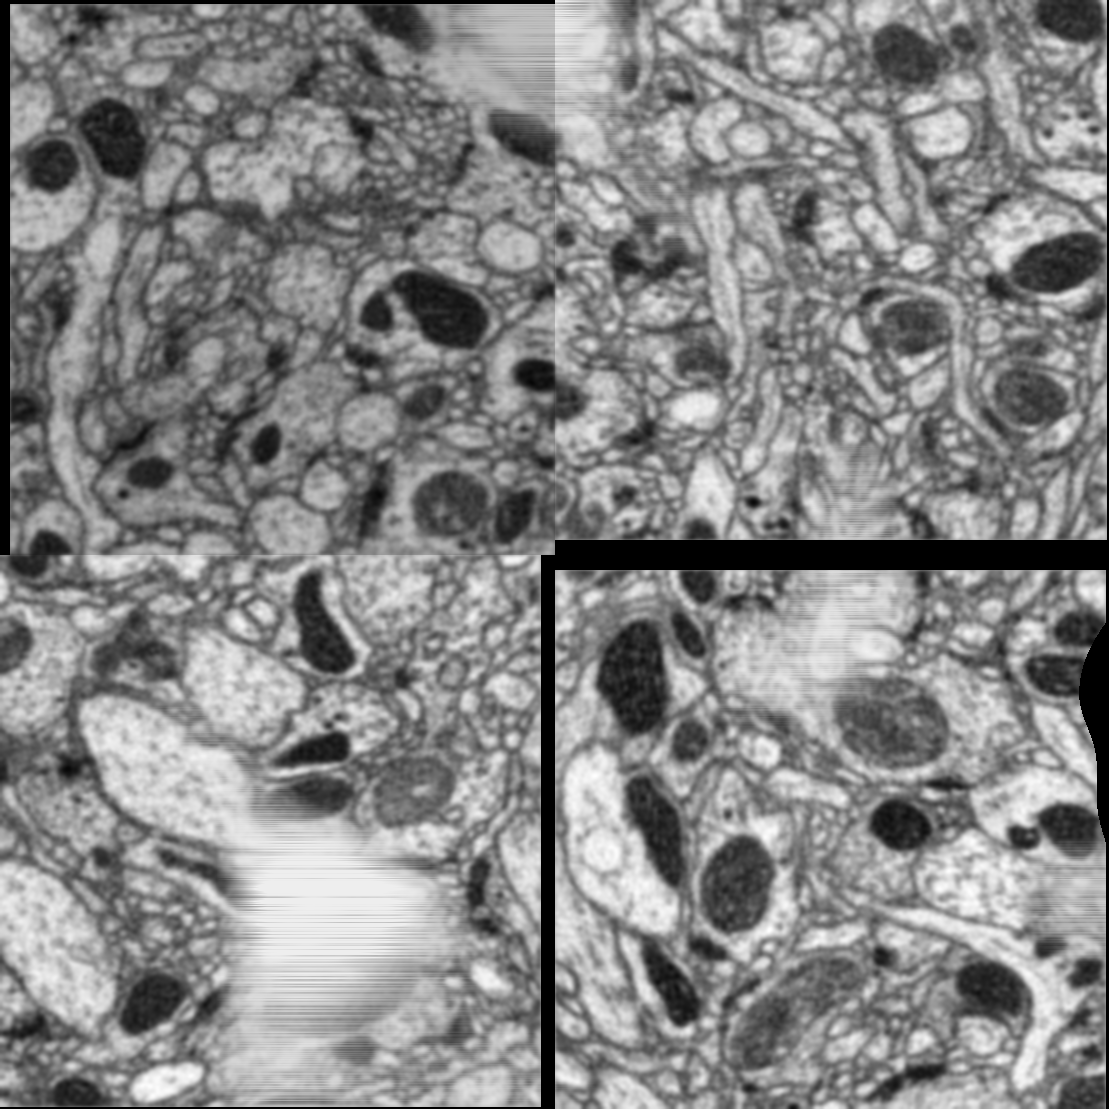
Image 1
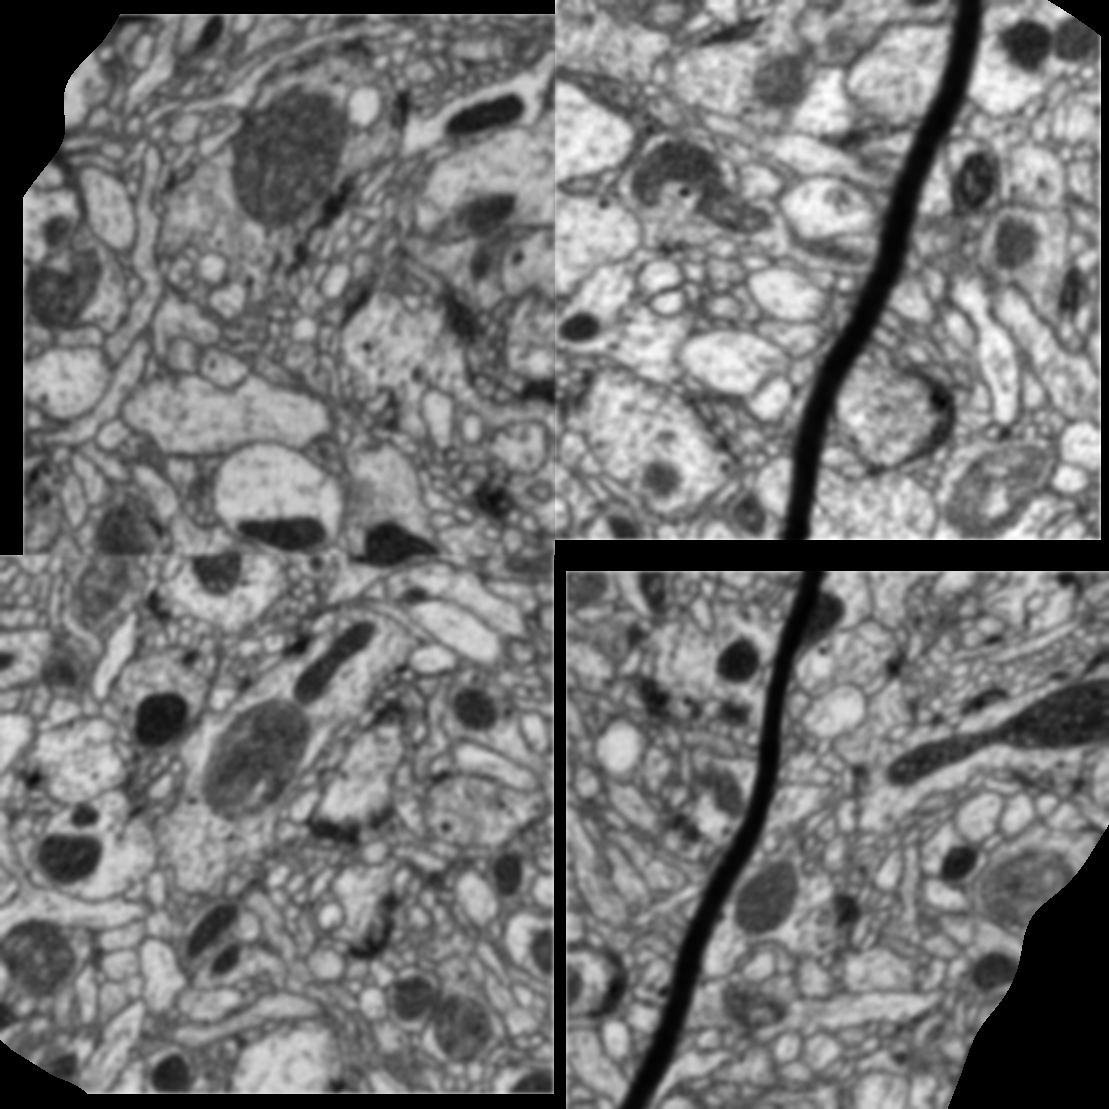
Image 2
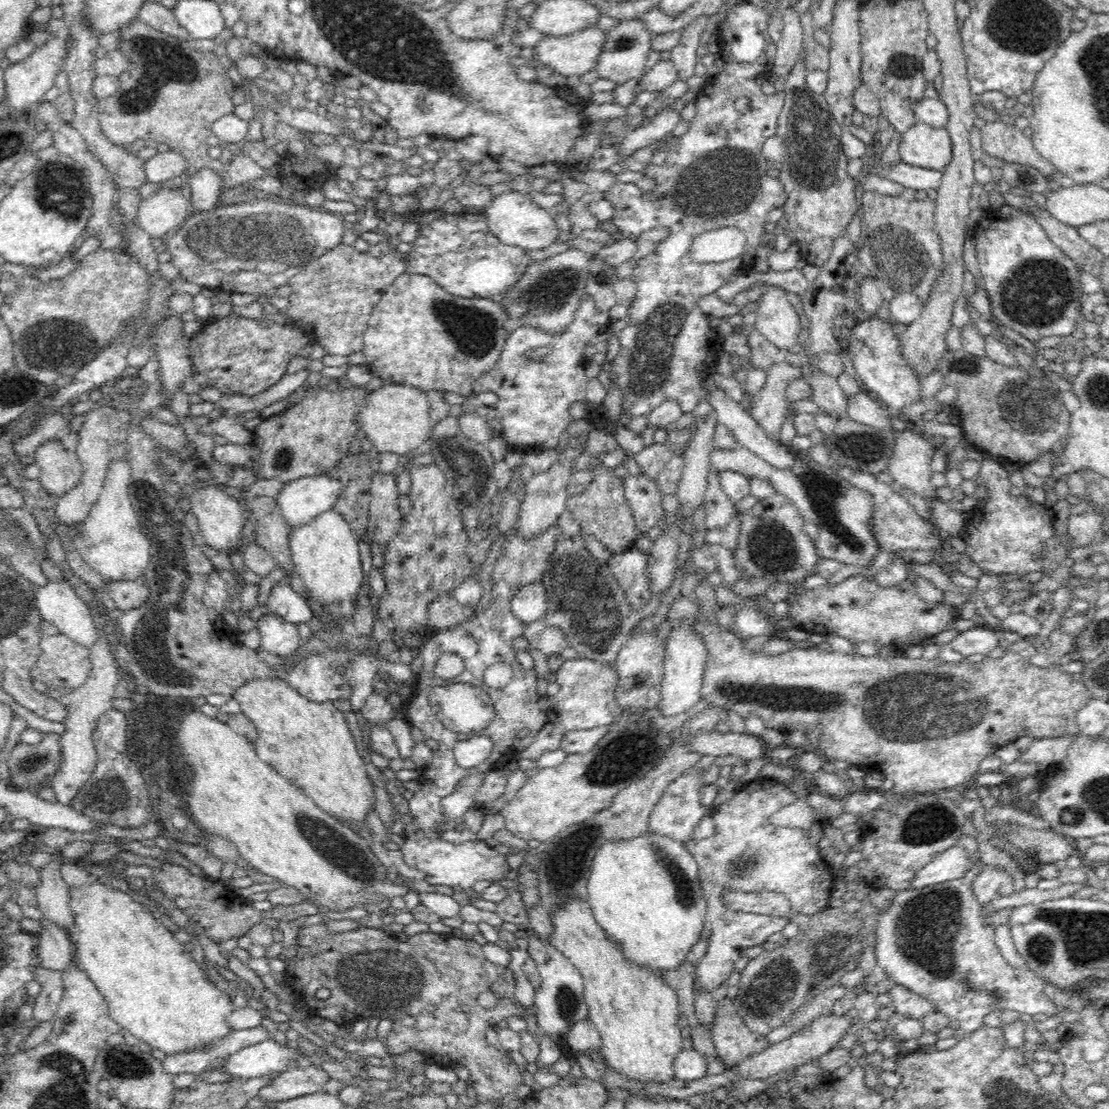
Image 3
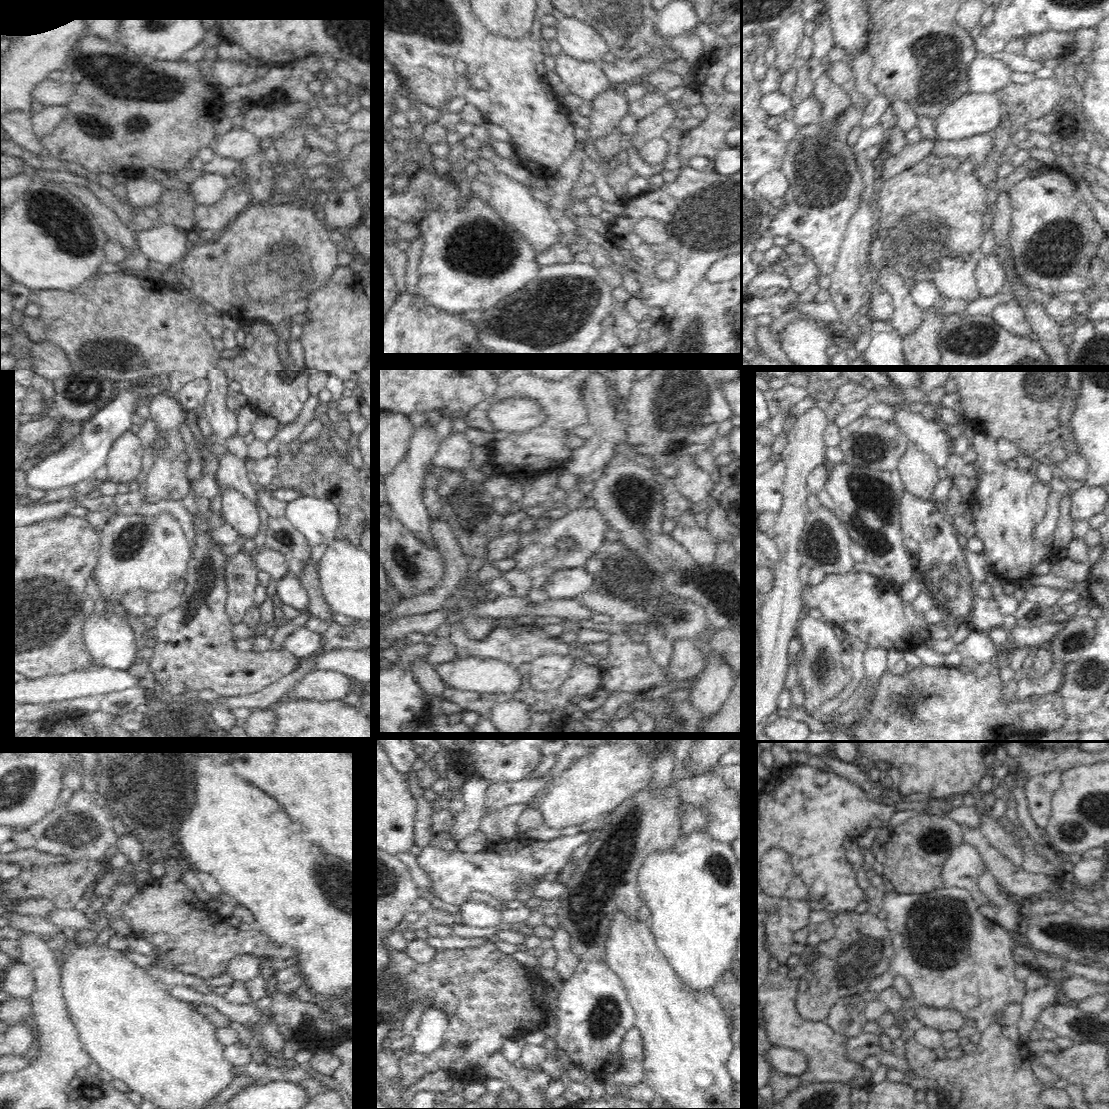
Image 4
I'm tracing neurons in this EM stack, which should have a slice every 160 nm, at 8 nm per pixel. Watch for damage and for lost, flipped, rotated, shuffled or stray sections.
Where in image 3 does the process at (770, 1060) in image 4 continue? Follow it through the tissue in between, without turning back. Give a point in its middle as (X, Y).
(820, 1037)

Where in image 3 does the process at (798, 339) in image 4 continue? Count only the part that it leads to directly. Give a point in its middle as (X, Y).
(777, 321)

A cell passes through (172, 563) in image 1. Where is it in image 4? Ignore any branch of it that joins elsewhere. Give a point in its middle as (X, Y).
(239, 512)

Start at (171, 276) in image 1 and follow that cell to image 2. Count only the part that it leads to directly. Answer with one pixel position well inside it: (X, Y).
(994, 350)

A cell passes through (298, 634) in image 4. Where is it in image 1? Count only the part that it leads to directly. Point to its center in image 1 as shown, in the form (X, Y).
(238, 624)

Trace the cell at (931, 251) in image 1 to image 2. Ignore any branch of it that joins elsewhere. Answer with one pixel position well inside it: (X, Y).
(615, 1039)

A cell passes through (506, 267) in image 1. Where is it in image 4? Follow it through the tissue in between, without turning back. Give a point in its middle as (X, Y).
(514, 203)

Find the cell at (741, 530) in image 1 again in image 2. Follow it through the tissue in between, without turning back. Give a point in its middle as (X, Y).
(432, 659)

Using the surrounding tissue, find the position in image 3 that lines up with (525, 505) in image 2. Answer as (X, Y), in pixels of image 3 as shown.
(515, 671)

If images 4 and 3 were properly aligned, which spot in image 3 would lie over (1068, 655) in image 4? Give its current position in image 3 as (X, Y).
(1088, 658)

